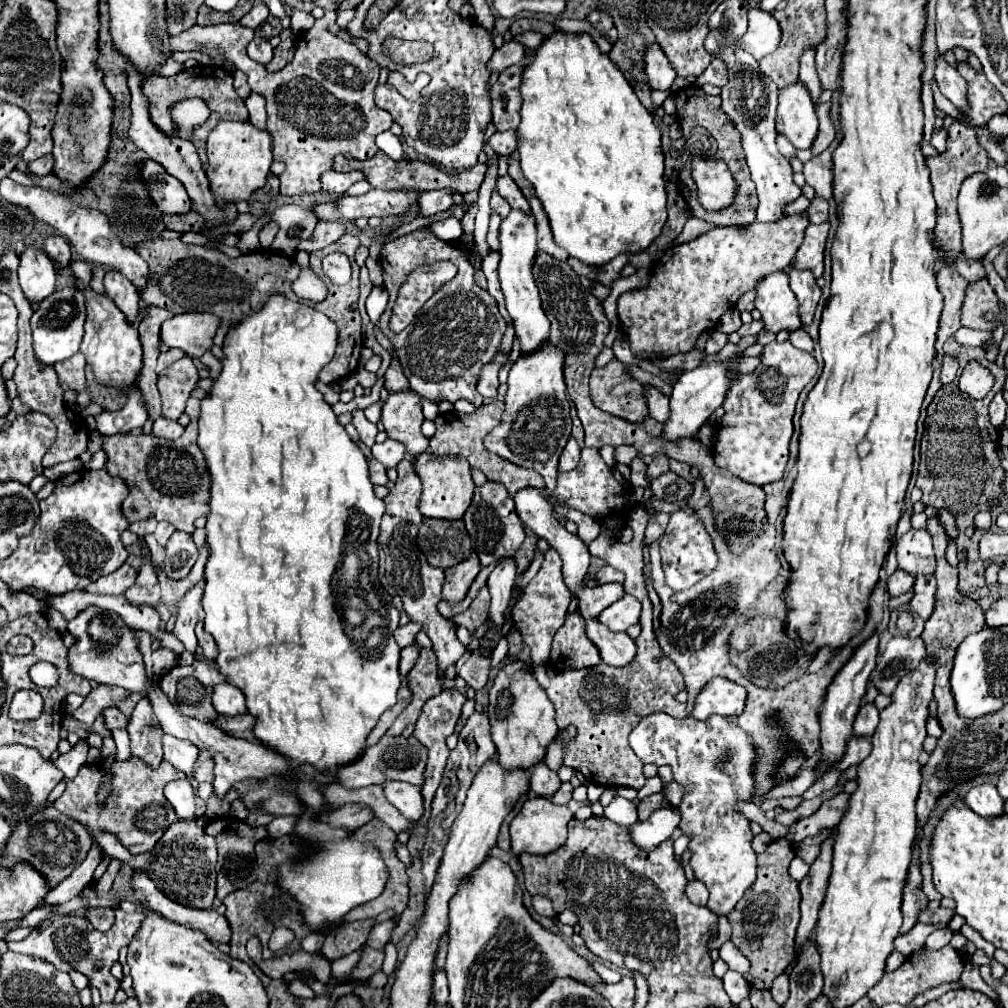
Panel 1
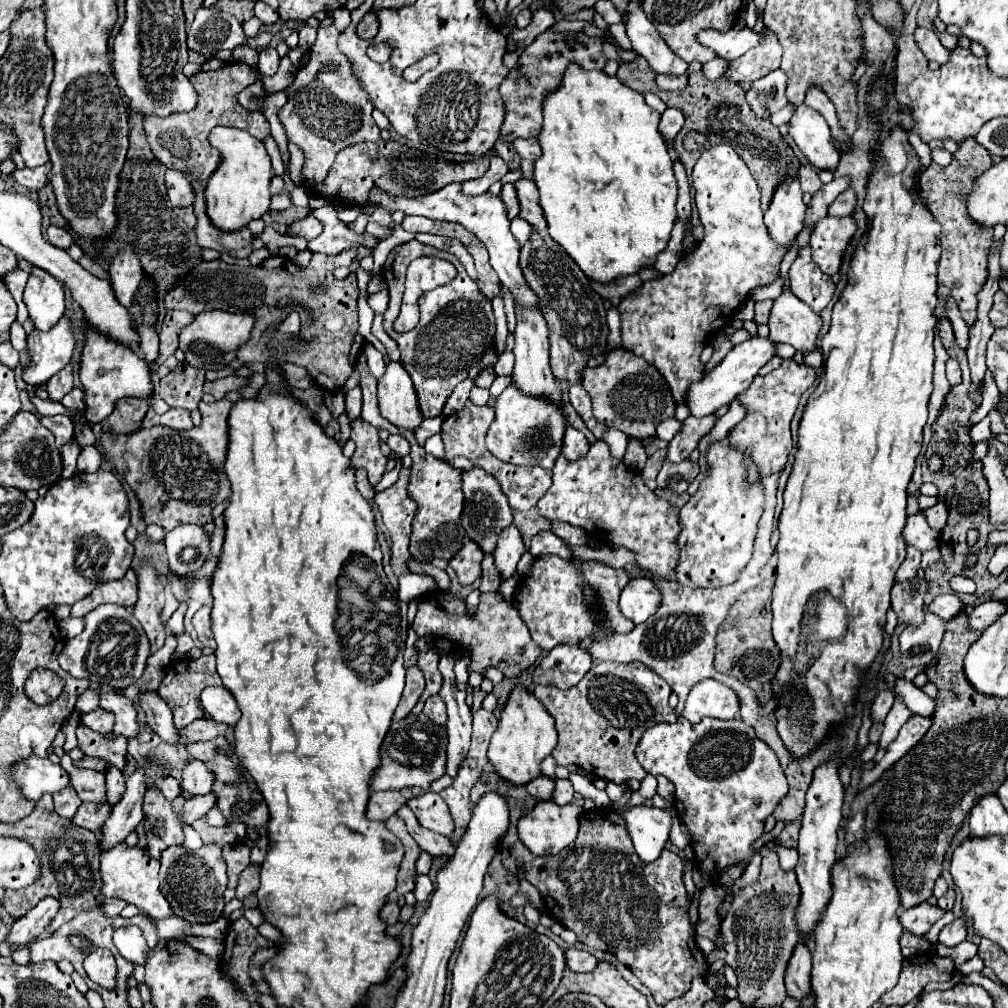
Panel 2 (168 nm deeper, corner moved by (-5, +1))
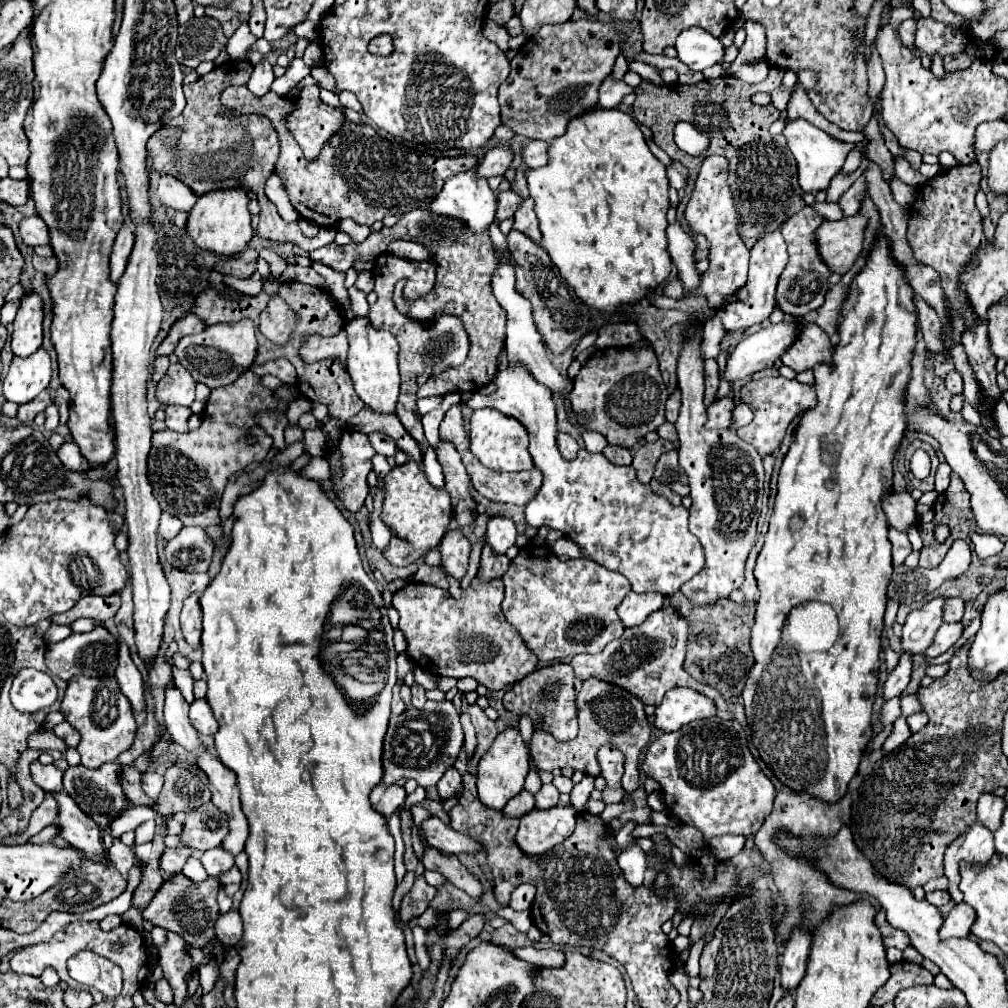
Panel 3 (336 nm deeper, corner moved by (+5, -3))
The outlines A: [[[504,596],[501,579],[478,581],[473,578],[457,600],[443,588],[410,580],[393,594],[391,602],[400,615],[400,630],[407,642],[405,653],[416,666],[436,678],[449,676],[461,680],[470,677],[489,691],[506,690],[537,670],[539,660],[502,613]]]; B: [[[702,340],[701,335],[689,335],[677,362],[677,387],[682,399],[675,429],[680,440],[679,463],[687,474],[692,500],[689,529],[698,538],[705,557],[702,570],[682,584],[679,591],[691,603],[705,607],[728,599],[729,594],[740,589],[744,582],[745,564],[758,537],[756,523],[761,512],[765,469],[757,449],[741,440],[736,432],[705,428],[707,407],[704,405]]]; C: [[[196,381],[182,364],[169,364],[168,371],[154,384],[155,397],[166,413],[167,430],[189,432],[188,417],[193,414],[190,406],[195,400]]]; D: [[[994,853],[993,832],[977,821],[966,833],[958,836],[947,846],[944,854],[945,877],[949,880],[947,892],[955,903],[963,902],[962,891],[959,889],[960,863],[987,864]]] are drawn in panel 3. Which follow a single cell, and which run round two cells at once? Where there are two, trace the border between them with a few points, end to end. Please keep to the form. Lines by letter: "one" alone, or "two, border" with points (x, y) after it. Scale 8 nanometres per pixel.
A: one
B: one
C: two, border (162, 406), (165, 404), (179, 404), (189, 407)
D: one

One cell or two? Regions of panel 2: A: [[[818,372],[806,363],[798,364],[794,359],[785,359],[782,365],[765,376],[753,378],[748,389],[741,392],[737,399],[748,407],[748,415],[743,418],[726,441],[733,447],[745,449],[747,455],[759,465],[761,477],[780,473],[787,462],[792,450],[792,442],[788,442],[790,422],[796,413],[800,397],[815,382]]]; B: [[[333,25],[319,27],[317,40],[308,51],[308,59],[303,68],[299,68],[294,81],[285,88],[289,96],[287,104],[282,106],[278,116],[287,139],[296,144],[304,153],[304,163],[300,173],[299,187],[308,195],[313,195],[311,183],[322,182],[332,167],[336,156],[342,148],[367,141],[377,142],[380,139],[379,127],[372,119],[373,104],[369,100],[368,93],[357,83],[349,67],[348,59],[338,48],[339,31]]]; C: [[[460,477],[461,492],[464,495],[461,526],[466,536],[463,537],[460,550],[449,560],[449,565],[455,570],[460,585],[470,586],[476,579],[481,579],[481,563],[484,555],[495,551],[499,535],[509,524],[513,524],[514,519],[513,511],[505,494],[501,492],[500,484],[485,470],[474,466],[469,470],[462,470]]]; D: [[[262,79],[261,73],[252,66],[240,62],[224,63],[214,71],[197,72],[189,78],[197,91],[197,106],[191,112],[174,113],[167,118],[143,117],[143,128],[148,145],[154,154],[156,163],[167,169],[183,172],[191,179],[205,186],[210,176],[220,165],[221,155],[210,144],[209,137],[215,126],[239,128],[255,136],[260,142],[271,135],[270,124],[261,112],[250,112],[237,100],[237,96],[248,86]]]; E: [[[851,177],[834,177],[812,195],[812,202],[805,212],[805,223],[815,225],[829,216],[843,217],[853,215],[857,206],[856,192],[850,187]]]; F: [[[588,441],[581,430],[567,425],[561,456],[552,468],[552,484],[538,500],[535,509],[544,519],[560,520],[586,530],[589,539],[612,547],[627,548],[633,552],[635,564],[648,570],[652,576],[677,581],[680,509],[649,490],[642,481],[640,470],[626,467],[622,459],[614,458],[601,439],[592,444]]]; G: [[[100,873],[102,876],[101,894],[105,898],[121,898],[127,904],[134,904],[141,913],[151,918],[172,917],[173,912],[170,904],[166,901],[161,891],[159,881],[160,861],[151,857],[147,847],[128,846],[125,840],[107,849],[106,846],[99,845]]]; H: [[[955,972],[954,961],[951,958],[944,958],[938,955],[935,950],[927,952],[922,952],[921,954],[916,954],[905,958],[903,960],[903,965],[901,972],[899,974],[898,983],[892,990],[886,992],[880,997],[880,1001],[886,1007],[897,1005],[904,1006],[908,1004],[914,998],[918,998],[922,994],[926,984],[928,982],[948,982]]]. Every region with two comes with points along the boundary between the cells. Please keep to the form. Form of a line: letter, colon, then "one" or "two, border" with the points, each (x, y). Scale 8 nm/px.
A: one
B: one
C: two, border (466, 536), (476, 544), (484, 554)
D: one
E: two, border (849, 187), (842, 191), (830, 204), (826, 211), (827, 214)
F: two, border (589, 444), (585, 454), (577, 459), (571, 460), (561, 455)
G: one
H: one

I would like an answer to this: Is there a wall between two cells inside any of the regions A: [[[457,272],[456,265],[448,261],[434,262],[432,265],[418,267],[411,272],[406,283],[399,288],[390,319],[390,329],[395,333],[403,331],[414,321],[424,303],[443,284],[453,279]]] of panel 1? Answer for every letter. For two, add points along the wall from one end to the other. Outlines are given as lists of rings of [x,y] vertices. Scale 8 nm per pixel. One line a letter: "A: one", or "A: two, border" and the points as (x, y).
A: one

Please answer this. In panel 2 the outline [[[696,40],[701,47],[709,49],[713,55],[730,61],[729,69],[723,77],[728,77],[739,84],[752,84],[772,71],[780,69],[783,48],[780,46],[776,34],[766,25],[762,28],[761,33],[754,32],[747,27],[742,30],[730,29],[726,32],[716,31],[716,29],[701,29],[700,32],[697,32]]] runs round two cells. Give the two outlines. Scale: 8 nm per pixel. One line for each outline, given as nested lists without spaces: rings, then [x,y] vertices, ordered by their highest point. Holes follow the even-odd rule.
[[[762,28],[760,43],[745,52],[740,58],[731,60],[723,77],[739,84],[752,84],[759,78],[780,69],[783,48],[771,28]]]
[[[747,27],[742,30],[730,29],[726,32],[701,29],[697,32],[696,40],[701,47],[709,49],[713,55],[731,61],[755,48],[760,43],[761,33]]]

